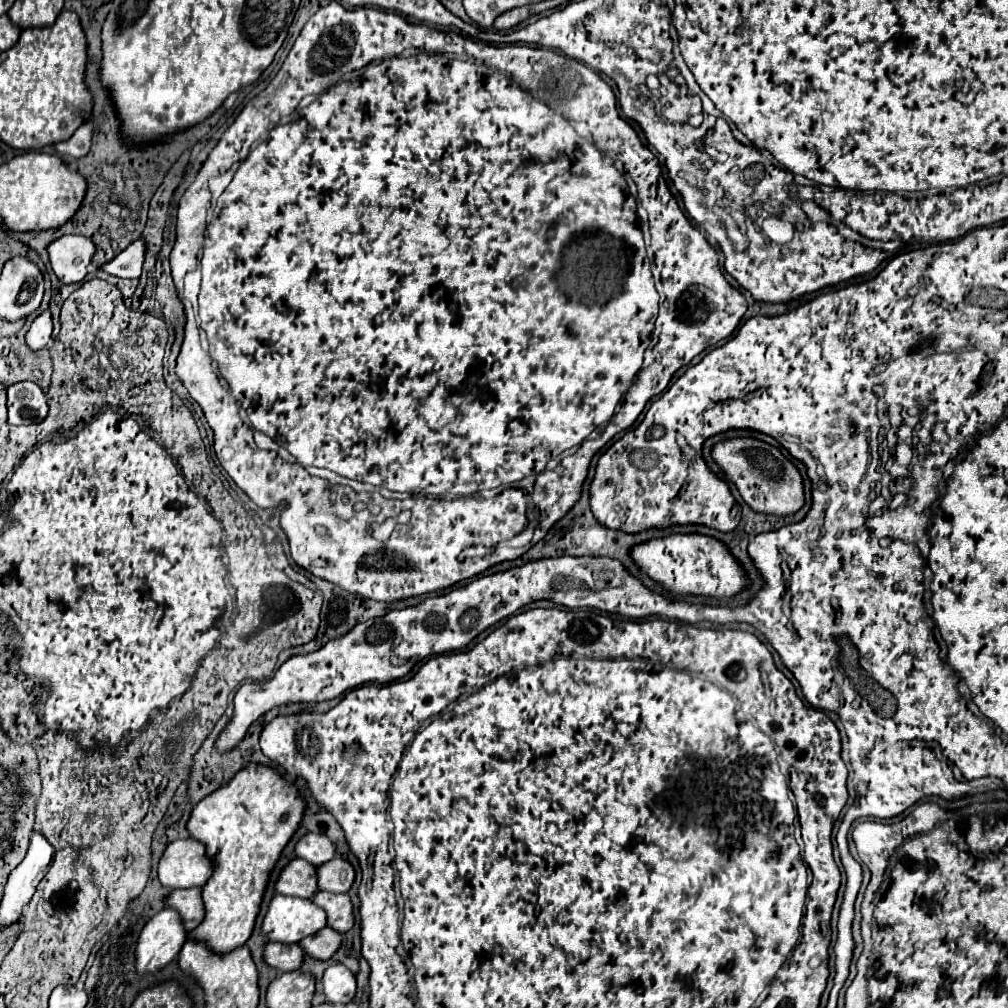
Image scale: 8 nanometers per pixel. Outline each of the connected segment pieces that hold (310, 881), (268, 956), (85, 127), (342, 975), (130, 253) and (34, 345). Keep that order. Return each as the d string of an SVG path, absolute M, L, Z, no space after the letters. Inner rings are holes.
M291 859L279 873L275 881L275 891L291 897L305 897L311 899L317 891L317 877L315 867L305 859Z
M267 943L263 949L263 961L277 969L277 973L293 971L301 967L303 961L303 949L299 945L287 945L287 943Z
M83 123L67 141L61 141L61 143L55 143L53 149L59 153L59 155L69 155L69 157L83 157L89 153L89 147L91 147L91 135L93 135L93 125L91 123Z
M333 965L323 973L323 993L329 1003L345 1005L355 997L355 975L345 965Z
M137 239L125 251L121 251L121 255L117 255L109 263L105 263L105 267L99 267L99 269L115 277L139 279L143 257L145 257L145 243L143 239Z
M43 311L29 327L27 335L25 335L25 341L27 341L27 347L31 351L39 351L41 347L47 347L49 339L51 339L51 313L49 311Z

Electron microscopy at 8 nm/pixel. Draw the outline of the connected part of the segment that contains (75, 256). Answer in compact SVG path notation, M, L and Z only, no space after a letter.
M63 235L49 243L47 253L59 281L79 283L87 275L87 265L93 257L93 241L81 235Z

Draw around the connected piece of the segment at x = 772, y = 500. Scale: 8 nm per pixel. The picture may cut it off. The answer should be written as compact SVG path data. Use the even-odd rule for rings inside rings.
M733 437L715 443L711 455L713 461L727 475L727 479L735 483L743 501L753 511L767 515L793 515L805 505L803 477L795 463L789 457L785 457L779 447L773 447L753 437Z

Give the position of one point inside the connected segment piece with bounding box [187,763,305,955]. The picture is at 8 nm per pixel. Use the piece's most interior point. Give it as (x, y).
(244, 826)

